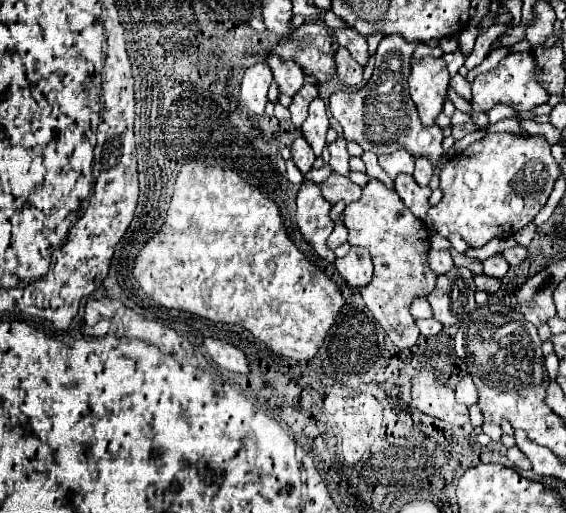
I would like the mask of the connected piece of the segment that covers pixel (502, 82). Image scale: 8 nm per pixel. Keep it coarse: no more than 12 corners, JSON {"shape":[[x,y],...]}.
{"shape":[[515,52],[471,82],[471,110],[503,102],[527,112],[549,94],[529,52]]}

